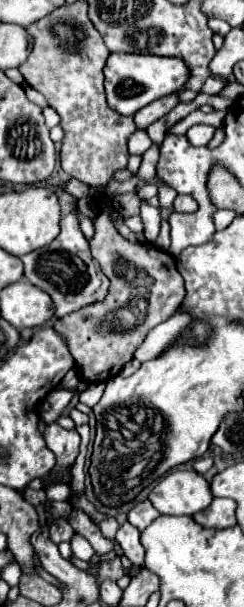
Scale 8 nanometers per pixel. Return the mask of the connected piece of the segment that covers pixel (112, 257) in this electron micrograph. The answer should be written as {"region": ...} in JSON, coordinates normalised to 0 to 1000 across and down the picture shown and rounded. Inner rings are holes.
{"region":[[[410,351],[385,367],[393,387],[369,397],[377,423],[402,427],[426,453],[451,456],[451,483],[426,499],[303,512],[221,532],[221,542],[279,558],[287,582],[328,608],[328,618],[361,631],[443,628],[492,614],[508,598],[549,588],[549,578],[582,568],[598,549],[713,519],[721,502],[746,499],[754,460],[721,443],[721,427],[607,400],[516,397],[459,371],[443,351]]]}

